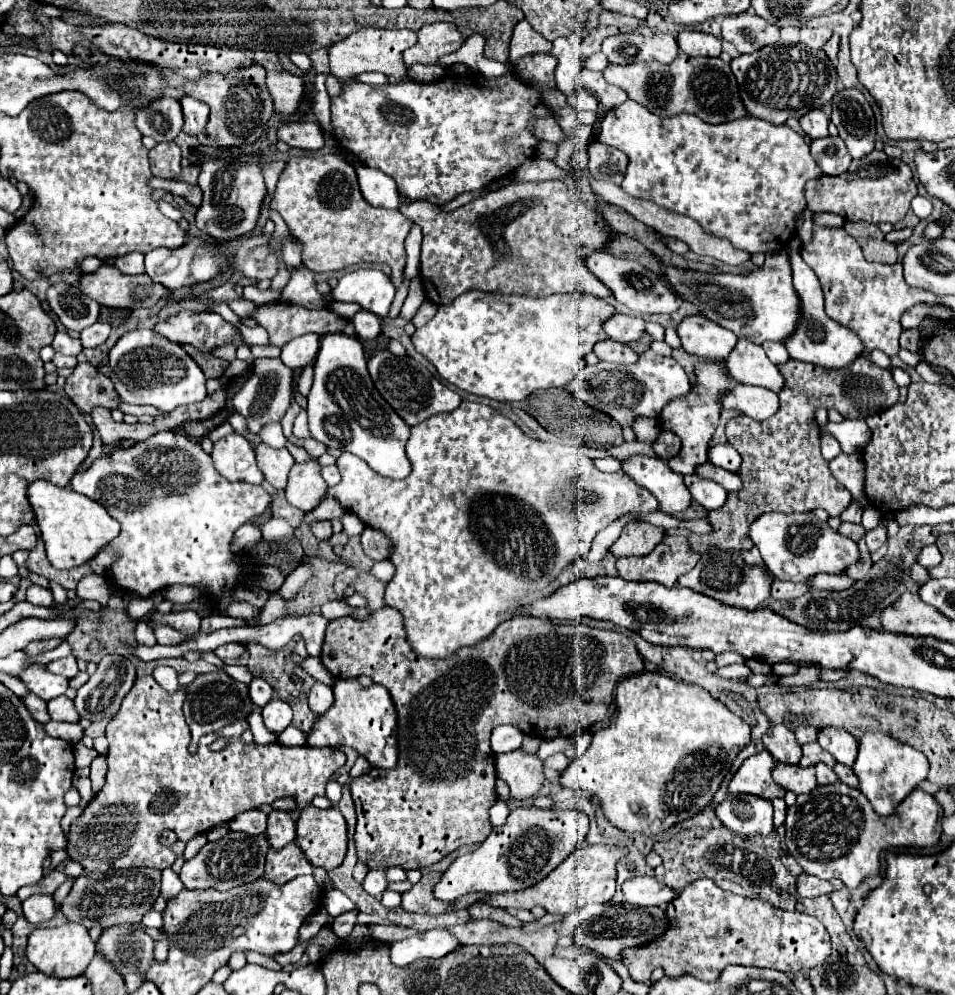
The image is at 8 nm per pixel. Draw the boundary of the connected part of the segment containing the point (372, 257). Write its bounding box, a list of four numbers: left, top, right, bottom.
[271,155,413,271]

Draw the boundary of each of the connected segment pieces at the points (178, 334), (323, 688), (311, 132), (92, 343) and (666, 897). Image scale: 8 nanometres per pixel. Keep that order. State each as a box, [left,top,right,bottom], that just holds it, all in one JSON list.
[[155,311,237,351],[309,681,333,715],[277,121,323,149],[81,323,111,347],[622,877,675,907]]

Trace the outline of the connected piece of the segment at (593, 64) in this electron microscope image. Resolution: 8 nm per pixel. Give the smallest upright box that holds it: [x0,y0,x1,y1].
[585,51,609,71]

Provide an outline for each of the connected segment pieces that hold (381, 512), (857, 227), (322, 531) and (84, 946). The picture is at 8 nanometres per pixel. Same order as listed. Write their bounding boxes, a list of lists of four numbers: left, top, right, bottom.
[[327,401,657,659],[843,221,899,263],[311,521,331,541],[27,923,95,977]]

